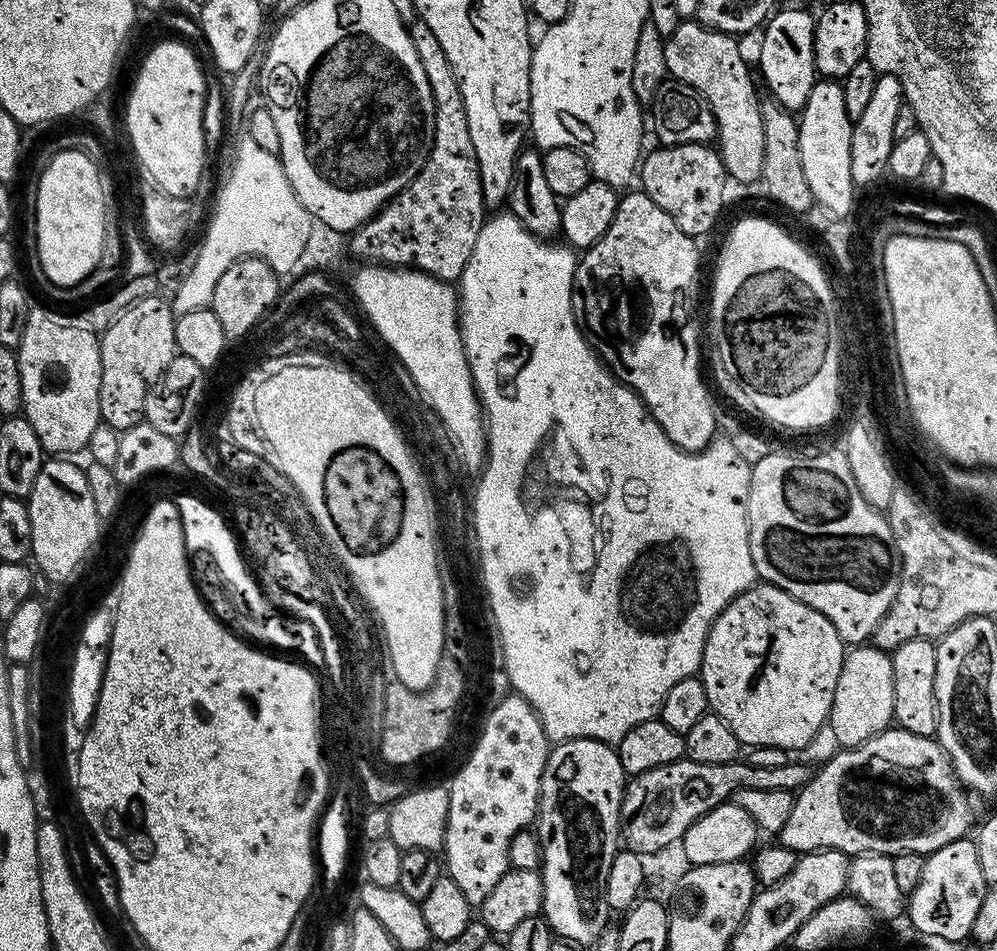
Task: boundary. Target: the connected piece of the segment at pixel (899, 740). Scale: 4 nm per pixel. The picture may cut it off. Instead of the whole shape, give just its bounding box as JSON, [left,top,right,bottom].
[778,726,973,858]

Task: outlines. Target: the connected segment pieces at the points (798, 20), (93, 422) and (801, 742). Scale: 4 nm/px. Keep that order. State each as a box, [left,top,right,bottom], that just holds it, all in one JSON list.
[[760,8,817,114],[15,307,102,458],[698,582,846,750]]

